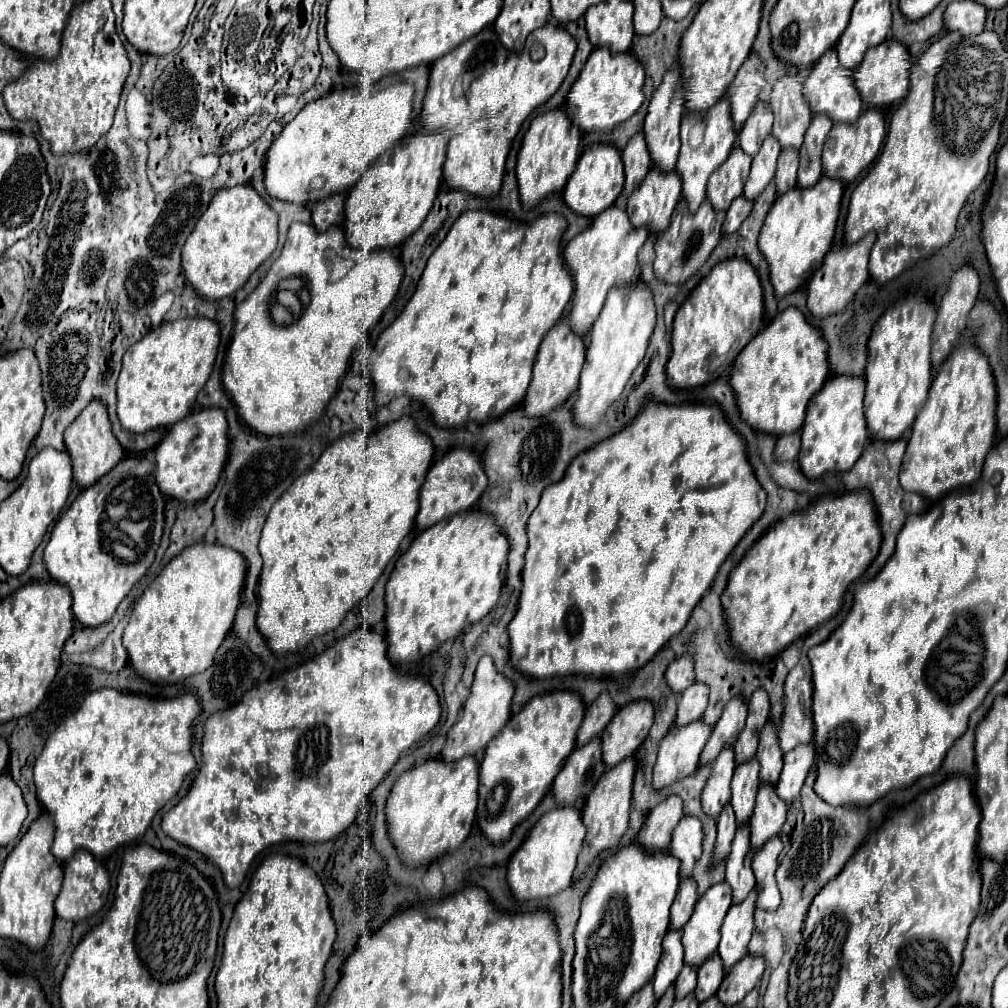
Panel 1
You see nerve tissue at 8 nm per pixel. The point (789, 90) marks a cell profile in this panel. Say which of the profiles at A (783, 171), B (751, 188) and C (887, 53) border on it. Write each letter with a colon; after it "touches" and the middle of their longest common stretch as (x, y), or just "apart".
A: touches (790, 148)
B: touches (777, 141)
C: apart

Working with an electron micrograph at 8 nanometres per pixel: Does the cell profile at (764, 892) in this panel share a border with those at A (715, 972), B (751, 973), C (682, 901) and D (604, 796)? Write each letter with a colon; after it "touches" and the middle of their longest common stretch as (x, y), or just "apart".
A: apart
B: apart
C: apart
D: apart

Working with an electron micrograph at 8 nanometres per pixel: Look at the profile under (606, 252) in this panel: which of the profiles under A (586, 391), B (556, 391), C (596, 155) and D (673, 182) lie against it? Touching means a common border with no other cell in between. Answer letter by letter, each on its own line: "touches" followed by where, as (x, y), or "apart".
A: touches (603, 303)
B: touches (574, 330)
C: touches (604, 210)
D: touches (633, 224)

